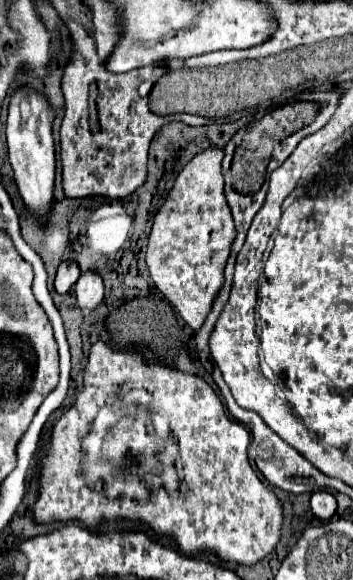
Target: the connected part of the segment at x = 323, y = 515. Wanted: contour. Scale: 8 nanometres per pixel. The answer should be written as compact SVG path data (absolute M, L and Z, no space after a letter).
M316 491L312 493L312 499L310 499L310 505L312 505L312 513L318 517L318 519L332 519L334 513L336 513L336 497L328 491Z

